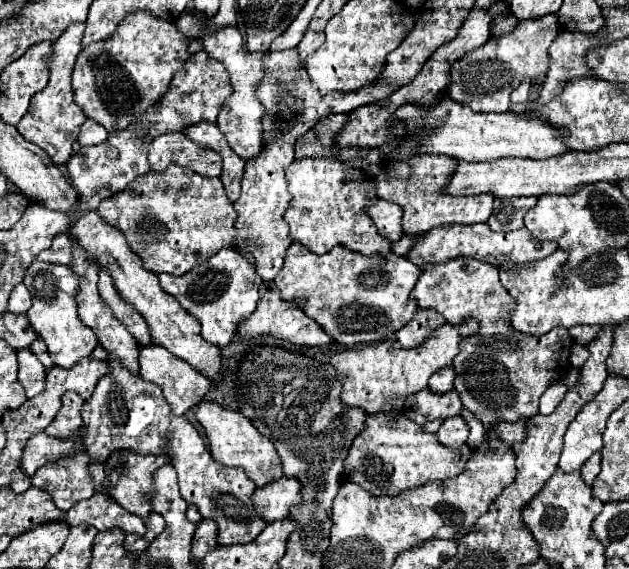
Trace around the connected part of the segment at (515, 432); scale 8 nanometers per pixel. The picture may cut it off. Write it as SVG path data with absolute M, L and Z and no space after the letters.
M522 417L516 423L494 423L494 427L490 427L490 433L494 433L504 443L512 445L516 441L526 439L526 429L528 429L528 419Z

